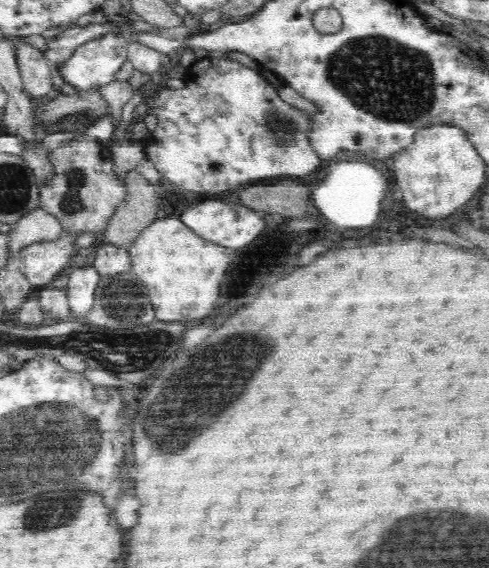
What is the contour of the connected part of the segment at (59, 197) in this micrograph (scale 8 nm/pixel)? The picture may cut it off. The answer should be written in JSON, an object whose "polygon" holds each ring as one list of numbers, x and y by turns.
{"polygon":[[81,134,61,147,52,149,49,160,53,166,53,177,40,183,39,208,53,214,61,222,62,230,77,235,91,232,95,234,95,244,100,243,108,221,126,196,124,179,116,177,109,149,97,138]]}

